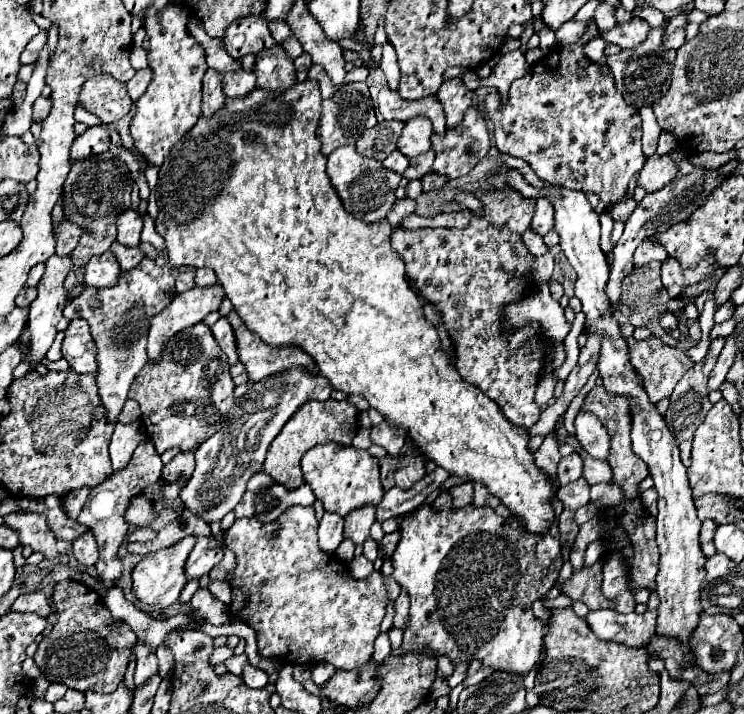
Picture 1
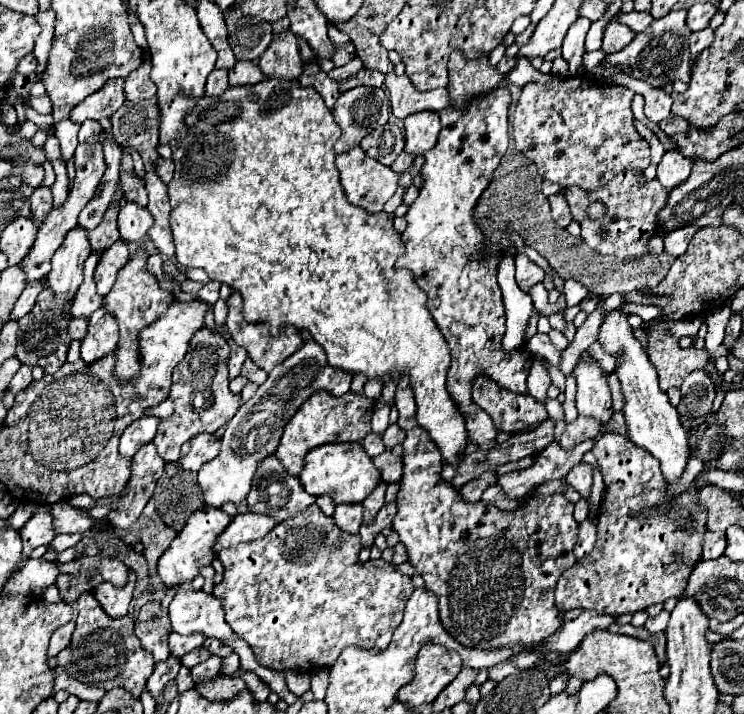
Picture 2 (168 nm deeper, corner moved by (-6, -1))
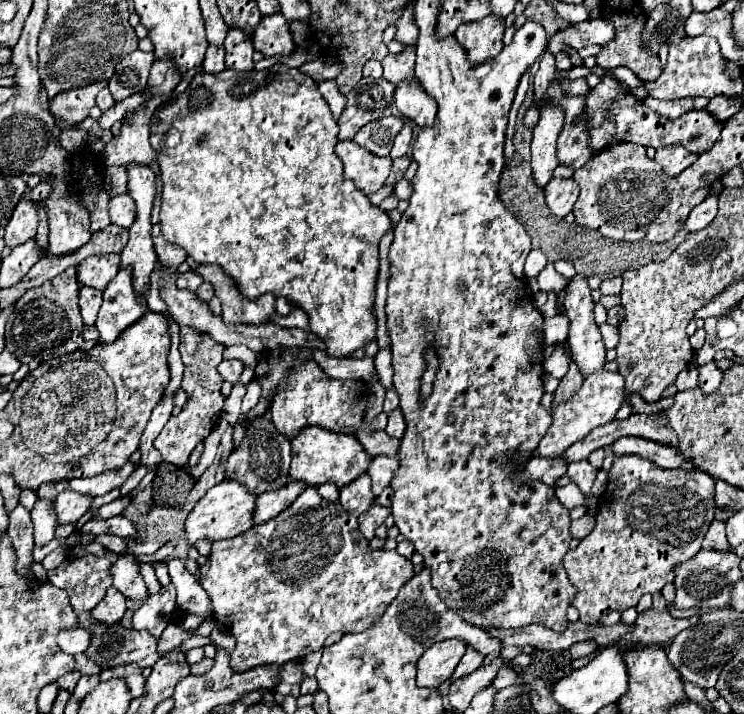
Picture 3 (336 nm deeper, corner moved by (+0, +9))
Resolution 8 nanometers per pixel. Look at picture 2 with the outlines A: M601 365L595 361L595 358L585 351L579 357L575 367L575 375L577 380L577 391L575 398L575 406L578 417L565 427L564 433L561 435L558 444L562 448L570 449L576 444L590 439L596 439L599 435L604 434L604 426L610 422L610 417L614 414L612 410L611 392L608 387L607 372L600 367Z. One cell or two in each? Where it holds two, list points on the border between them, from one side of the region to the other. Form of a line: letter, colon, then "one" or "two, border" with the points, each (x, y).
A: two, border (579, 416), (583, 415), (586, 418), (592, 418), (599, 425), (599, 434)

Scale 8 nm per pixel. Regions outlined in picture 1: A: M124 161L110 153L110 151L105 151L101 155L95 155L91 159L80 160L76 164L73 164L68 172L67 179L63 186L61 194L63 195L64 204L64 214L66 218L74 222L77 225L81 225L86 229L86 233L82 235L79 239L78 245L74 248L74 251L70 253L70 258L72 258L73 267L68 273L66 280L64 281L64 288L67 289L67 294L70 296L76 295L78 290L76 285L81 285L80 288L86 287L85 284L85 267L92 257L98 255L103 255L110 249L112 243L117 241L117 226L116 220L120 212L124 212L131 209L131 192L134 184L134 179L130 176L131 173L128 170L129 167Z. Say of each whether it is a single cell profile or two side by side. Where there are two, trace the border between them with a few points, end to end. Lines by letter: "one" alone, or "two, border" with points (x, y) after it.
A: one

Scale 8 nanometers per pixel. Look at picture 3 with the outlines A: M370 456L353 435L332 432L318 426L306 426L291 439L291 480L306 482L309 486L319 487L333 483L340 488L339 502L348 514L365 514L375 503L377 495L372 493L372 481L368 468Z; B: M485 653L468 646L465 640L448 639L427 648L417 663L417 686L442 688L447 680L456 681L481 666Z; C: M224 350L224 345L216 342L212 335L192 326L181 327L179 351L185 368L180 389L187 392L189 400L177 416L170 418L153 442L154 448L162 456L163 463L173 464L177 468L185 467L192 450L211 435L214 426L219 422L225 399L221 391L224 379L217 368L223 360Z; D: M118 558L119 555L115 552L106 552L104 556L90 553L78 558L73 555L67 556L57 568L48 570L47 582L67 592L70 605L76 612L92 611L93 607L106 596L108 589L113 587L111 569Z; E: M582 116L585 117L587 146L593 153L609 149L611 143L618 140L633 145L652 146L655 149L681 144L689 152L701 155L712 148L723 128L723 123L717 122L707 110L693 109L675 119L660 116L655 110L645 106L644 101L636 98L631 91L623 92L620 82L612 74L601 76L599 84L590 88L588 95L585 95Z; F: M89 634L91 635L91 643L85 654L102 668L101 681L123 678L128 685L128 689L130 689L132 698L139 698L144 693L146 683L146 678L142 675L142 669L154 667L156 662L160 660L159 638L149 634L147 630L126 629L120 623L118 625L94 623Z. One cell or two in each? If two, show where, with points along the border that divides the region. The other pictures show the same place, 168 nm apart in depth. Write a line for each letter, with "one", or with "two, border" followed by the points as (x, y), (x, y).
A: two, border (367, 471), (360, 473), (341, 489)
B: two, border (468, 646), (451, 674), (450, 679)
C: one
D: one
E: one
F: two, border (141, 669), (132, 662), (122, 663), (102, 671)

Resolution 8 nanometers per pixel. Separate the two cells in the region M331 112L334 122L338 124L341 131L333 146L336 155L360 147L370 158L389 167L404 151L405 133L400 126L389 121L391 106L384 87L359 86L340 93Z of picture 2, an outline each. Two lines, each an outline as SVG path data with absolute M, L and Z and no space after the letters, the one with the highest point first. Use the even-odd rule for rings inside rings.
M359 86L340 93L331 112L334 122L338 124L341 131L341 135L333 146L337 155L359 147L364 136L385 126L391 117L391 106L389 106L389 97L384 87Z
M391 121L362 138L359 147L374 160L384 166L391 166L397 156L404 151L405 133Z

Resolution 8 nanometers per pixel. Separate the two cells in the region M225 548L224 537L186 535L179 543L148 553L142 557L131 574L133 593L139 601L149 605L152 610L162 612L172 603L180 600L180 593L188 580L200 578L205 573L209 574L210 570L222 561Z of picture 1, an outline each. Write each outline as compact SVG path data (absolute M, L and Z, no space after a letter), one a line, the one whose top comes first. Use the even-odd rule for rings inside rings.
M186 535L184 539L180 539L179 543L142 557L131 574L133 593L139 601L149 605L152 610L162 612L172 603L180 600L180 593L189 580L188 575L186 575L185 564L196 540L197 537L194 535Z
M215 535L197 537L185 564L188 579L200 578L205 573L209 574L210 570L224 558L225 548L226 542L224 537Z

